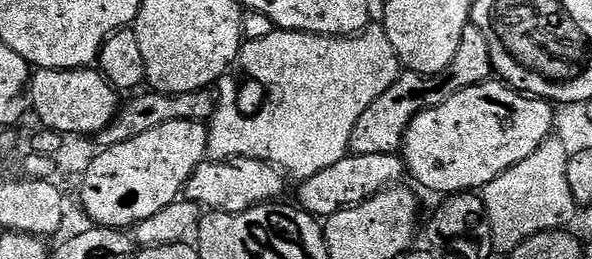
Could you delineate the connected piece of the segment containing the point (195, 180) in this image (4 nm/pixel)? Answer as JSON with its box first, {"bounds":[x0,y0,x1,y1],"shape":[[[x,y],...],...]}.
{"bounds":[184,158,287,214],"shape":[[[231,158],[229,162],[202,162],[188,176],[184,191],[185,201],[194,202],[210,212],[239,214],[251,210],[253,206],[274,204],[286,190],[287,175],[268,162],[255,158]]]}

